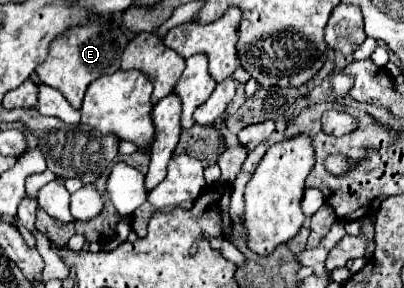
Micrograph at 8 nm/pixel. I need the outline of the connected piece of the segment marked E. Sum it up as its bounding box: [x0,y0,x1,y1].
[35,20,129,110]

